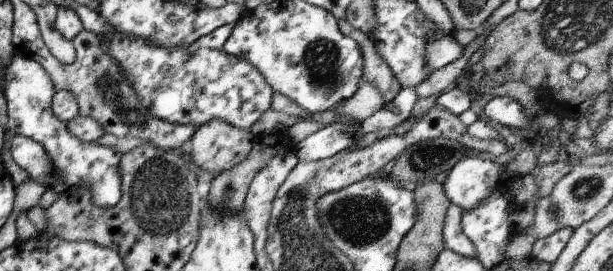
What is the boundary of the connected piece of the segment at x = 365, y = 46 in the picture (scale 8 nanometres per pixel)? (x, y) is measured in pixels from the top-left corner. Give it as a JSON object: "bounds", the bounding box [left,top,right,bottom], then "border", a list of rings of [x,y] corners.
{"bounds":[338,19,402,104],"border":[[[346,19],[338,20],[338,27],[343,35],[354,39],[360,45],[362,58],[366,60],[364,62],[364,73],[361,83],[372,83],[372,85],[376,85],[378,91],[384,97],[384,104],[393,103],[392,101],[394,101],[394,98],[402,88],[398,81],[395,80],[388,65],[386,65],[386,61],[378,55],[374,41],[369,35],[352,27]]]}

